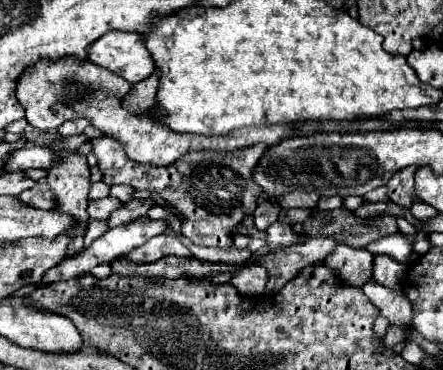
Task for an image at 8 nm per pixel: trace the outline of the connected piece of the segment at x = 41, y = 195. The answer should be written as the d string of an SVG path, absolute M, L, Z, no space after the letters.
M40 179L36 183L36 187L32 187L30 191L22 191L16 199L34 209L54 209L54 205L52 205L54 195L52 195L50 187L46 185L46 179Z

